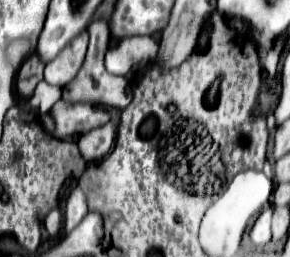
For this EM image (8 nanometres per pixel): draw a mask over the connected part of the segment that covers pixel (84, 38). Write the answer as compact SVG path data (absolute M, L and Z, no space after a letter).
M84 31L82 35L74 37L74 41L70 41L70 45L66 45L62 53L58 53L58 57L46 63L44 81L50 85L58 85L58 87L68 85L84 63L86 47L88 47L88 33Z

